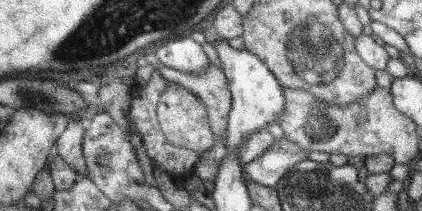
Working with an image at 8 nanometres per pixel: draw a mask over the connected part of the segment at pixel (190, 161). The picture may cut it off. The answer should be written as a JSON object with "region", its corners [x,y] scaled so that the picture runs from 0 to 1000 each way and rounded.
{"region":[[[367,327],[367,336],[360,336],[344,403],[332,408],[313,398],[308,408],[310,479],[306,493],[306,555],[334,654],[339,697],[344,701],[344,739],[355,744],[360,768],[370,773],[374,791],[384,791],[393,815],[400,815],[415,848],[429,848],[453,820],[464,758],[488,754],[479,730],[469,730],[455,711],[412,697],[391,659],[372,578],[372,555],[367,550],[367,512],[377,469],[377,445],[391,431],[389,412],[393,393],[400,393],[400,384],[389,374],[377,336]]]}

